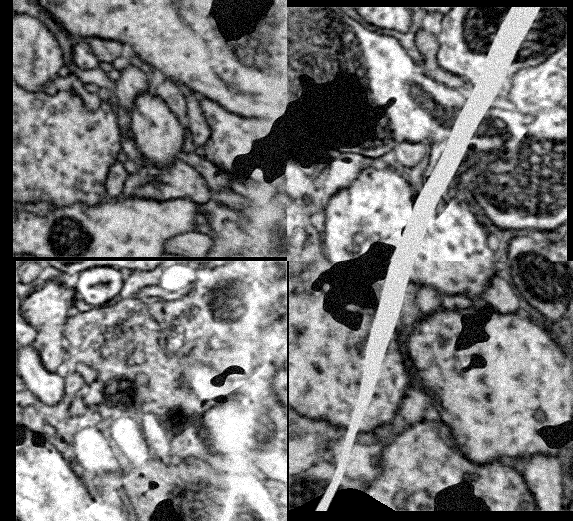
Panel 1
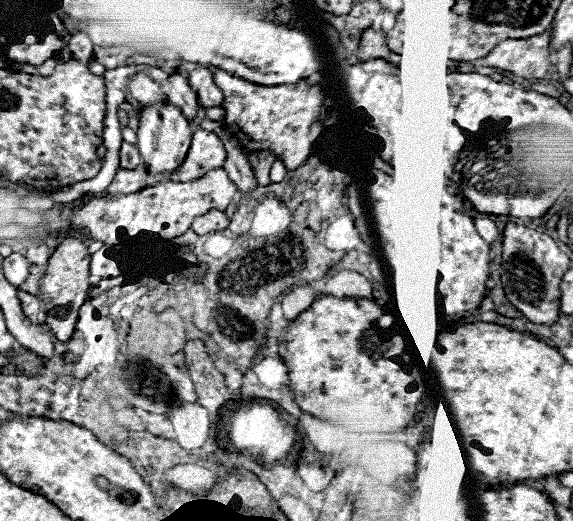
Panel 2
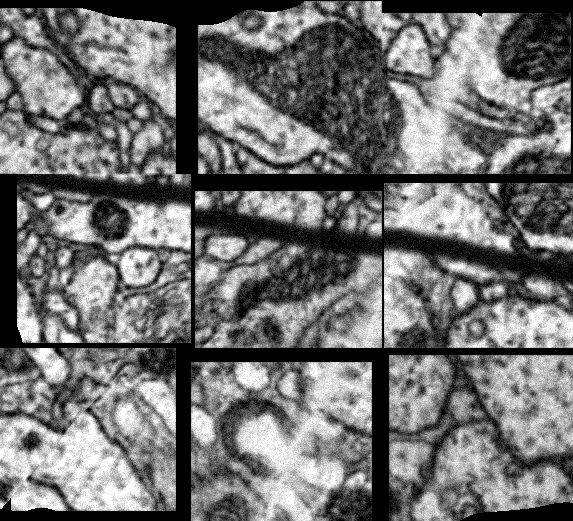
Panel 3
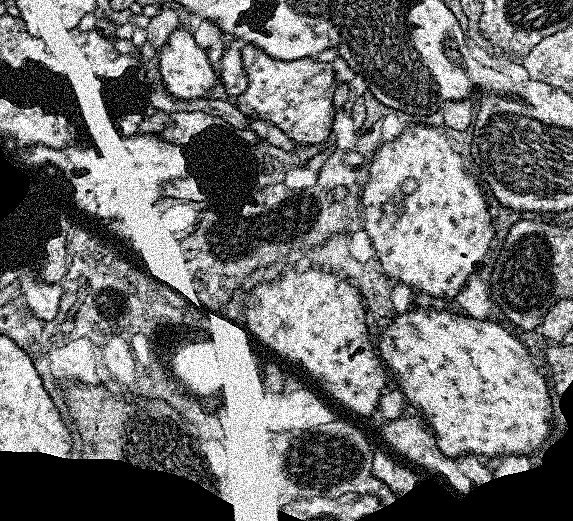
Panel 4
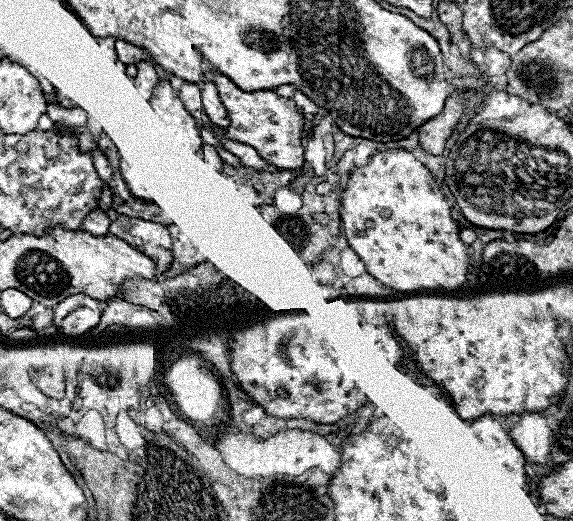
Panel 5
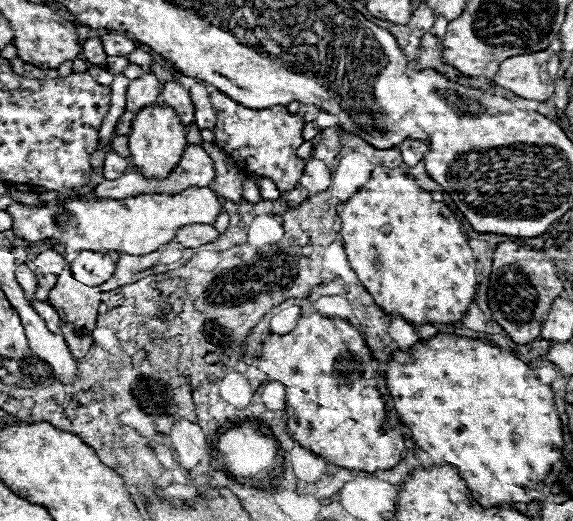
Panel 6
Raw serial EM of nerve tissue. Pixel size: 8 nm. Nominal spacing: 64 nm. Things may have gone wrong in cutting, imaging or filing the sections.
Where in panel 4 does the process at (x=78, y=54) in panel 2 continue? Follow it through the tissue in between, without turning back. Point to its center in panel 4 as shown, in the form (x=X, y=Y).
(x=121, y=0)

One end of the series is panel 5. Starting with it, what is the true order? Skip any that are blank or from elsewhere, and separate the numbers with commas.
5, 4, 1, 3, 6, 2

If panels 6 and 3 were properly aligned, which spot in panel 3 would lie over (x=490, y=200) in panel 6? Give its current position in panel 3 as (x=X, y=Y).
(x=548, y=215)

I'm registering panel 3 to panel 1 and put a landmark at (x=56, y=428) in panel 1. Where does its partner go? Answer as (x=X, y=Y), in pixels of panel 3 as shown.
(x=64, y=416)

